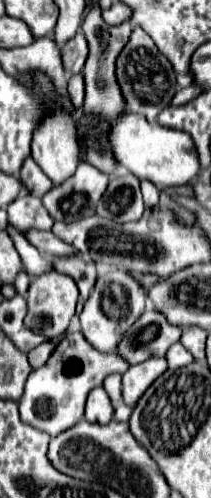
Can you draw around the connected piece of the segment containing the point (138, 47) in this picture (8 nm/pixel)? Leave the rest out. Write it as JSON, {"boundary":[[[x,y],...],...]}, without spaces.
{"boundary":[[[135,26],[131,40],[127,42],[127,48],[119,54],[119,64],[117,64],[117,80],[123,88],[123,98],[127,102],[127,108],[135,114],[143,114],[149,122],[157,120],[159,112],[169,106],[177,92],[177,82],[175,82],[175,70],[171,62],[159,52],[159,48],[153,44],[149,34],[139,26]]]}

